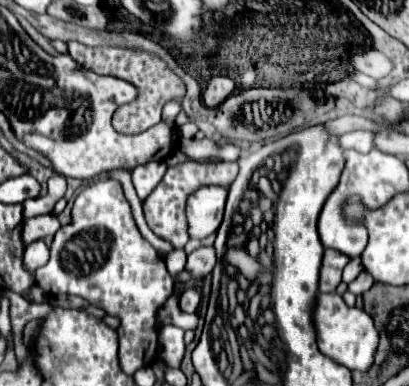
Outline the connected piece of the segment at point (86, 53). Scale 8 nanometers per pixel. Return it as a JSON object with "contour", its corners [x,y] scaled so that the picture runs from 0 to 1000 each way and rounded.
{"contour":[[[186,104],[166,109],[166,130],[171,130],[171,145],[191,166],[200,166],[200,176],[225,181],[235,192],[269,192],[269,197],[298,202],[298,207],[308,207],[337,228],[333,259],[293,275],[289,280],[293,290],[279,306],[279,332],[298,347],[337,347],[337,342],[352,342],[367,326],[386,321],[401,269],[416,259],[445,259],[455,244],[455,223],[450,223],[445,202],[435,202],[411,176],[411,166],[372,135],[323,130],[323,124],[284,124],[284,119],[210,119],[210,114],[196,114]]]}

